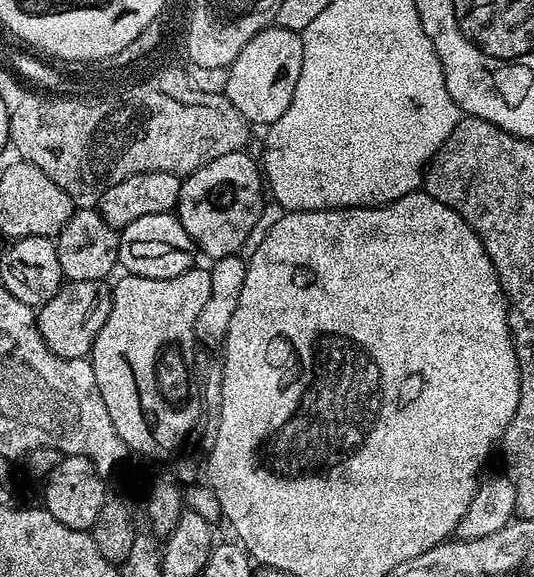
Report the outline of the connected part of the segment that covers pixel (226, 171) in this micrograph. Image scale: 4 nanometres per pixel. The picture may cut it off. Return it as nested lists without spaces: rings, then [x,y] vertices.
[[[248,152],[218,156],[218,160],[210,160],[210,164],[198,168],[181,181],[178,217],[184,226],[184,231],[192,237],[193,243],[199,249],[201,246],[209,254],[209,259],[224,258],[227,254],[243,251],[248,233],[255,228],[256,221],[264,210],[264,194],[266,198],[266,186],[262,181],[262,170],[257,159],[255,162]]]

